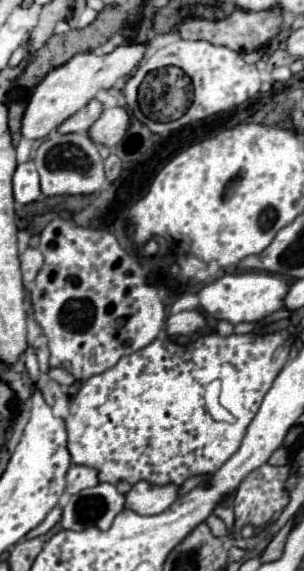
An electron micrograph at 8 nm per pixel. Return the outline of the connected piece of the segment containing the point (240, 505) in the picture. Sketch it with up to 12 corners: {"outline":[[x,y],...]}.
{"outline":[[262,465],[238,487],[236,533],[288,503],[288,465]]}

